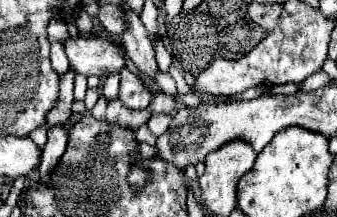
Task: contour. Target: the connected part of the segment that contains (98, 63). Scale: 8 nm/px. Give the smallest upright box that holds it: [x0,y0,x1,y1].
[63,38,125,76]

